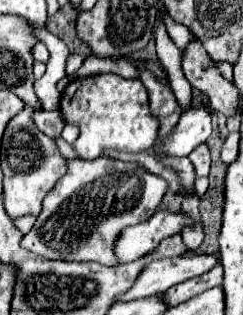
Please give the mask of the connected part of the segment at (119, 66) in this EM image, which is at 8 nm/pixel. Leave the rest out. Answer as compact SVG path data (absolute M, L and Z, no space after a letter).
M87 57L75 77L91 77L101 73L115 73L121 77L137 77L137 69L125 67L125 61L117 61L111 57Z

